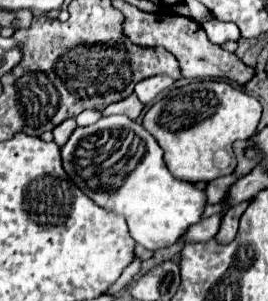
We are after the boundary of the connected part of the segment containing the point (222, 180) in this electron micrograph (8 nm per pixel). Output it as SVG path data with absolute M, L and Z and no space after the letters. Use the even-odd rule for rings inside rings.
M233 175L217 177L217 179L209 181L209 183L207 183L207 187L205 187L207 203L221 203L221 201L223 201L223 197L225 197L225 193L227 193L227 189L229 189L229 185L231 185L231 183L235 183L235 181L237 181L237 177L233 177Z

